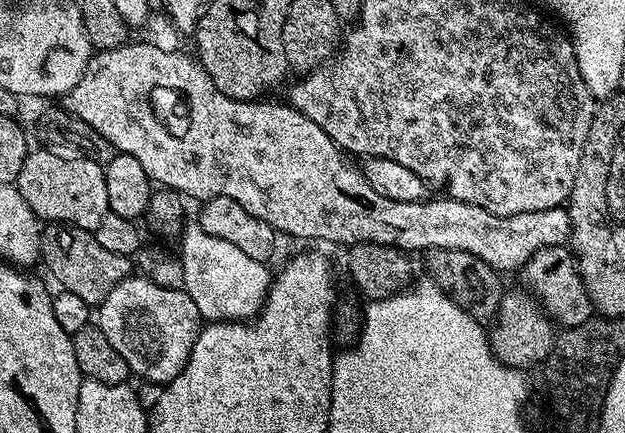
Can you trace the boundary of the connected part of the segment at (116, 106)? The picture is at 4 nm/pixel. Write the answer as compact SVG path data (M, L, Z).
M126 42L106 52L94 51L87 62L87 70L83 70L83 78L79 78L77 85L65 93L63 106L71 114L83 118L83 122L87 122L87 126L99 130L99 134L103 134L103 138L107 138L107 142L111 142L114 150L123 154L131 154L131 158L137 159L143 165L143 170L147 170L150 181L162 189L179 192L182 197L188 199L190 196L191 199L197 200L196 202L226 196L235 202L239 202L239 206L243 206L243 210L247 210L247 214L255 214L255 218L267 222L272 226L274 233L277 234L286 232L289 236L299 236L303 240L326 240L329 244L345 244L344 246L367 243L386 244L406 254L414 254L413 252L424 254L431 248L467 250L467 254L475 254L487 266L491 266L502 274L520 270L529 261L531 254L535 254L547 246L565 244L570 239L573 227L569 221L568 211L564 207L500 216L483 210L483 206L475 206L471 202L459 202L448 198L440 198L441 200L426 198L419 202L395 202L391 198L383 198L383 194L376 192L371 186L371 182L367 182L364 171L358 165L356 168L355 165L349 164L350 157L343 154L342 149L338 148L335 141L318 124L311 122L311 118L307 118L299 110L290 108L288 103L261 104L265 102L233 100L217 89L215 82L211 82L211 78L203 70L201 63L194 59L192 55L189 55L190 57L184 56L181 52L172 52L169 48L160 48L157 44L133 43Z

